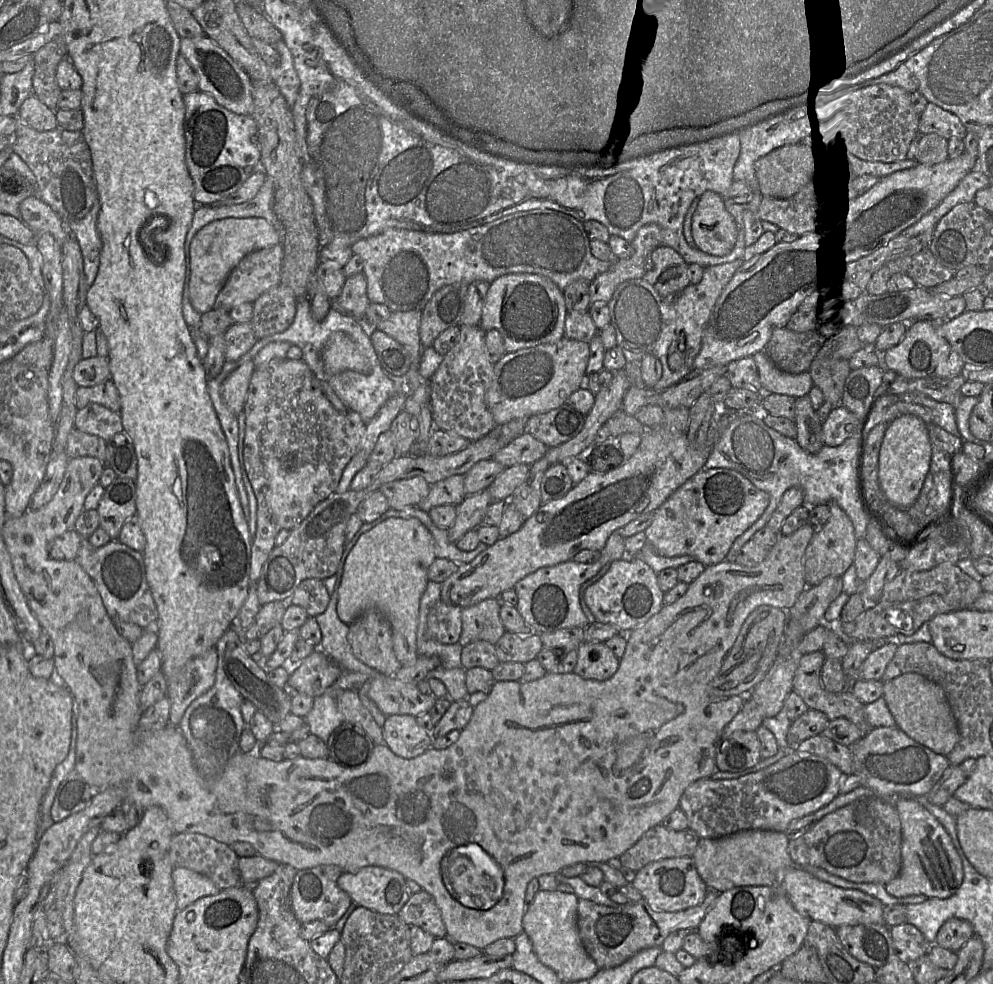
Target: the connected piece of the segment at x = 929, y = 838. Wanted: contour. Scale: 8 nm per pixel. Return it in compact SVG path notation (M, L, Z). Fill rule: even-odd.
M901 796L893 802L901 822L901 870L896 878L884 885L886 892L897 898L911 895L949 898L963 881L962 862L949 834L915 798Z

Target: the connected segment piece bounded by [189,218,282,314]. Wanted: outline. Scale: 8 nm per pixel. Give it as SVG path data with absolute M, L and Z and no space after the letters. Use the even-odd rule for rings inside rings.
M225 218L200 229L189 246L189 299L203 314L215 307L216 298L231 271L249 253L282 243L282 235L264 218Z

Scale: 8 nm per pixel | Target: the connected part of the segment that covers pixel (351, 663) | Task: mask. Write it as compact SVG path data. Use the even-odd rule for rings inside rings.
M337 578L326 610L315 617L322 634L319 649L338 663L342 667L343 672L358 672L372 678L380 673L354 656L348 642L349 625L338 617L339 581L339 578Z

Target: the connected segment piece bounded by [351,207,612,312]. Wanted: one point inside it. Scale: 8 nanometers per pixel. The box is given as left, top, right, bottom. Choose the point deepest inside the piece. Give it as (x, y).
(404, 268)

